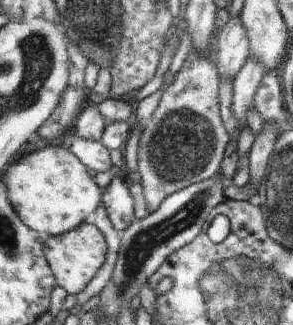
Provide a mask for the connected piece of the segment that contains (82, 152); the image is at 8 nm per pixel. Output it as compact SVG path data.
M72 131L67 134L62 146L72 151L88 169L95 172L106 172L114 169L112 155L101 142L83 139L75 131Z

